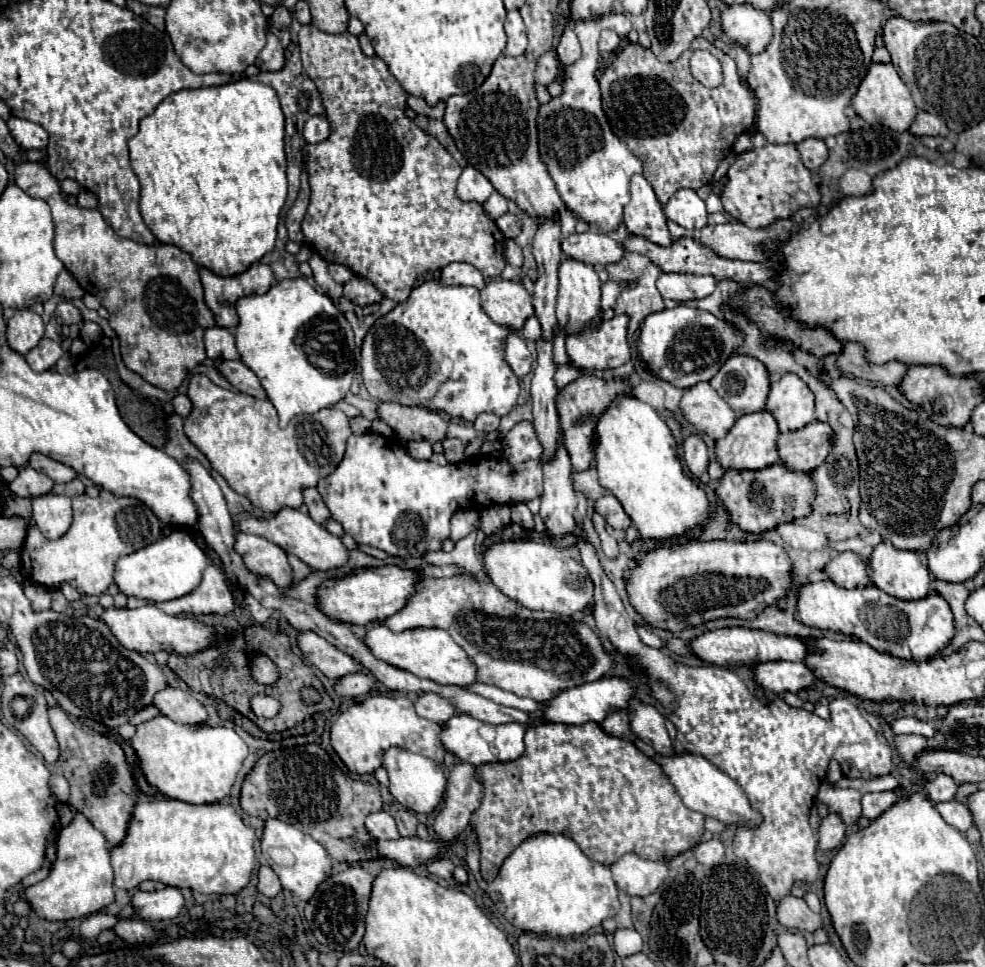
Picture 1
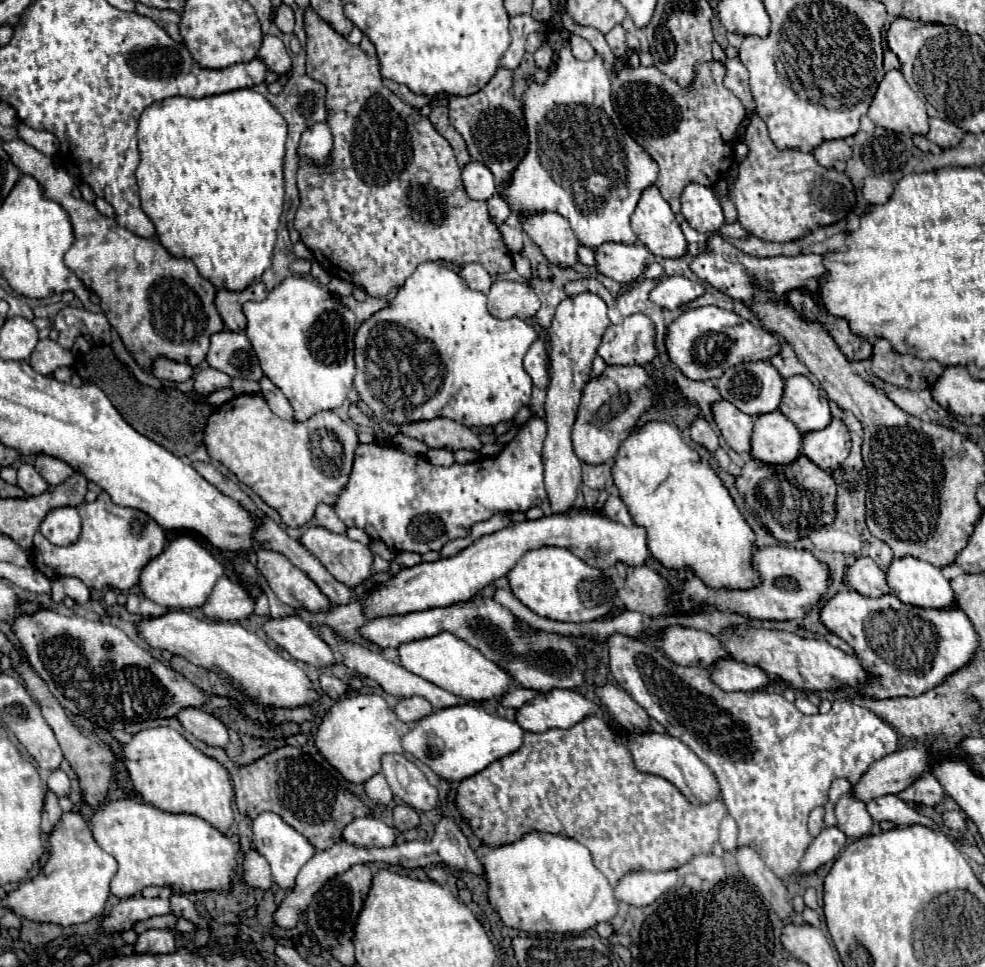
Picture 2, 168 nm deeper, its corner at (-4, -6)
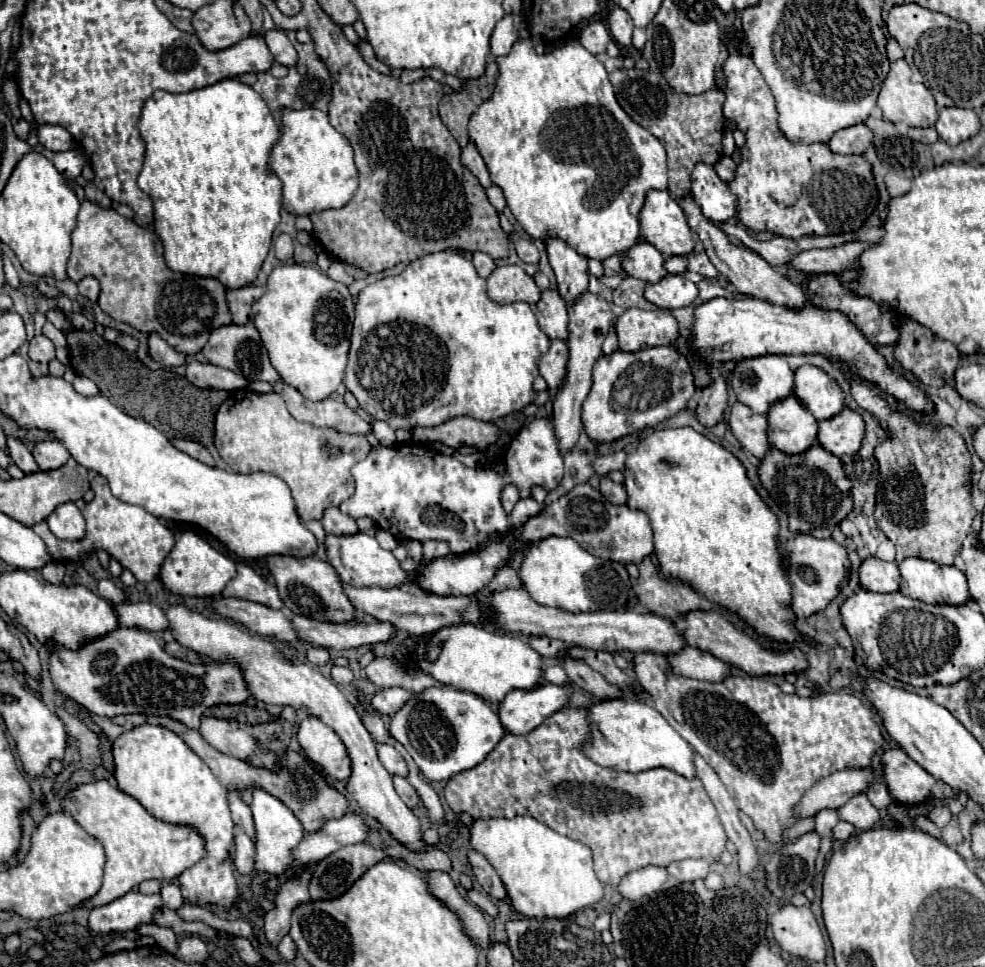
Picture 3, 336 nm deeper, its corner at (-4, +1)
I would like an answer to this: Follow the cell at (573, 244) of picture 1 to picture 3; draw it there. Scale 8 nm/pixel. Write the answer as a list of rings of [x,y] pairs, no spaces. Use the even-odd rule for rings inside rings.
[[[639,241],[627,253],[623,253],[623,269],[627,275],[637,277],[645,283],[659,283],[669,275],[663,263],[663,255],[647,241]]]

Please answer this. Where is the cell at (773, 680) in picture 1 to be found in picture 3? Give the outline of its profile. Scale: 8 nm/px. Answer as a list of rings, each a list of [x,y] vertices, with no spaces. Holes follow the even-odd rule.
[[[683,647],[677,653],[667,655],[667,663],[673,673],[689,677],[689,679],[703,679],[703,681],[721,681],[723,677],[731,675],[731,667],[711,653],[705,653],[695,647]]]

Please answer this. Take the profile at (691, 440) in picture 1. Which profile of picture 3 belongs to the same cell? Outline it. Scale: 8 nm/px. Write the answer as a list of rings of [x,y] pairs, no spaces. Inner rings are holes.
[[[719,375],[711,385],[701,391],[697,401],[697,417],[705,427],[713,427],[723,419],[723,411],[727,409],[727,381]]]

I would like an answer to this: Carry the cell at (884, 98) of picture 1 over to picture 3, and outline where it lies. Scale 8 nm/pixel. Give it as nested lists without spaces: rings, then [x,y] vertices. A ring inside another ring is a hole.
[[[905,59],[891,63],[891,71],[883,81],[883,89],[877,99],[877,105],[883,111],[883,119],[893,123],[905,123],[909,127],[933,127],[939,119],[939,107],[935,103],[935,97],[923,83],[915,83],[911,77],[913,71]]]

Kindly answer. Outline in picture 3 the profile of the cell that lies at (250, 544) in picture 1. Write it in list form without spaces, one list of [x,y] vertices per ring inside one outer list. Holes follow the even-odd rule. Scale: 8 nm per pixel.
[[[271,555],[267,557],[267,567],[277,581],[279,595],[285,607],[297,615],[329,621],[329,623],[351,623],[355,621],[355,607],[343,591],[343,583],[329,561],[321,561],[317,557],[295,559],[287,555]]]

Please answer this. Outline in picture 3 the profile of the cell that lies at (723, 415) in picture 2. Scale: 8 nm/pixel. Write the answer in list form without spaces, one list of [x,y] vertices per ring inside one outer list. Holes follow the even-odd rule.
[[[737,403],[731,407],[729,427],[733,435],[739,439],[743,449],[757,459],[763,459],[765,453],[771,449],[767,441],[767,417],[757,415],[751,407]]]

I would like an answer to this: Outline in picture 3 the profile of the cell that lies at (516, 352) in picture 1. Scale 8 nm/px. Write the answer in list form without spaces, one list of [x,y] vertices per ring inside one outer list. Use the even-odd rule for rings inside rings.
[[[553,341],[549,351],[539,361],[539,373],[545,377],[551,393],[555,393],[565,383],[567,359],[569,359],[567,343],[565,341]]]

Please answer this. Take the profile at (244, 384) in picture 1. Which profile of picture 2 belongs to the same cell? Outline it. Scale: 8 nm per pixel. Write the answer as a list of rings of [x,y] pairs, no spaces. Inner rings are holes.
[[[265,376],[259,380],[259,386],[261,386],[261,396],[265,398],[265,402],[271,408],[271,412],[277,414],[283,420],[293,420],[291,406],[287,402],[287,398],[279,392],[279,388],[275,388],[275,384]]]

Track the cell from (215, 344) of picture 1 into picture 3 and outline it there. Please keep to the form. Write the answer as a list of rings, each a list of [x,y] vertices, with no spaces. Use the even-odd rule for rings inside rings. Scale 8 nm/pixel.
[[[231,323],[231,325],[215,329],[201,353],[205,355],[205,359],[211,365],[231,369],[233,373],[243,375],[247,381],[267,381],[267,383],[273,385],[275,381],[281,379],[279,373],[273,369],[273,365],[269,361],[269,355],[267,355],[267,349],[263,347],[259,331],[255,329],[253,323],[247,323],[247,325],[235,325],[235,323]]]

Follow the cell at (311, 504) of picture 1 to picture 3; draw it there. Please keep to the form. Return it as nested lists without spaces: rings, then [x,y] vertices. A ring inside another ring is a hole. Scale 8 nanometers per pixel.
[[[337,507],[327,509],[321,523],[323,523],[323,527],[329,535],[355,535],[355,533],[359,533],[359,527],[357,527],[355,519],[347,517]]]

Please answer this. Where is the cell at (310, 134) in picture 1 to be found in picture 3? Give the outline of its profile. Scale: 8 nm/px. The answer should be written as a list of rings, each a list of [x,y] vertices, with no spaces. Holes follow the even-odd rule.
[[[281,107],[281,137],[271,149],[269,155],[269,171],[273,171],[283,183],[283,209],[293,215],[313,215],[325,209],[345,207],[359,185],[359,171],[353,161],[353,147],[343,133],[339,133],[331,123],[329,115],[321,109],[289,109]]]

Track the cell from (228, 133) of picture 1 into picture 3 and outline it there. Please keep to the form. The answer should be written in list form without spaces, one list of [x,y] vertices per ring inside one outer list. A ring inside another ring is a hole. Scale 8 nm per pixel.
[[[223,79],[223,81],[217,81],[215,85],[195,89],[189,93],[155,91],[145,101],[145,107],[143,107],[143,113],[139,119],[139,133],[141,133],[147,147],[145,147],[143,169],[137,177],[137,183],[153,201],[153,213],[155,213],[153,225],[155,225],[155,233],[159,235],[159,239],[163,243],[167,267],[177,271],[177,273],[185,273],[185,275],[219,279],[227,289],[241,289],[245,285],[251,285],[257,279],[257,273],[263,265],[263,259],[269,253],[271,237],[273,237],[275,227],[279,225],[279,211],[281,211],[281,181],[279,181],[279,177],[275,177],[267,169],[267,157],[269,157],[269,151],[273,149],[275,141],[279,139],[279,127],[277,127],[277,123],[267,107],[267,103],[263,101],[263,97],[259,97],[259,93],[255,93],[253,87],[241,83],[239,79]]]

